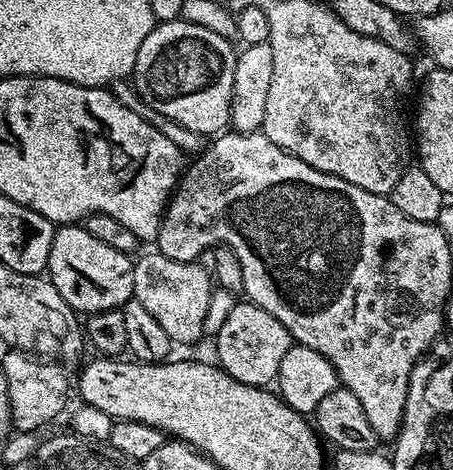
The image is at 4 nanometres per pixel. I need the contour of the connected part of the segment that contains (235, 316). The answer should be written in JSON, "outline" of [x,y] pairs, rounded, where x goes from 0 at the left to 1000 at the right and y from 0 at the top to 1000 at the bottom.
{"outline":[[[550,638],[519,640],[512,664],[503,664],[503,681],[486,689],[470,728],[472,745],[481,751],[477,770],[490,789],[530,809],[530,817],[581,826],[611,815],[618,770],[627,757],[636,757],[645,734],[636,698],[627,698],[609,672],[583,664],[583,655]]]}

